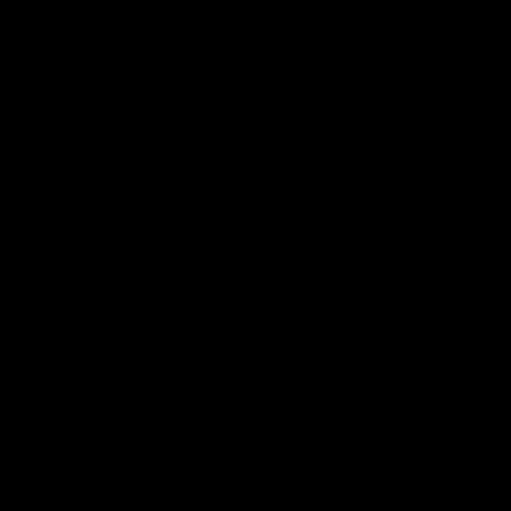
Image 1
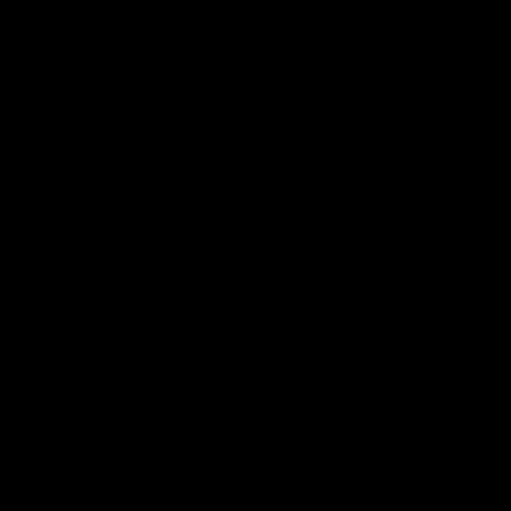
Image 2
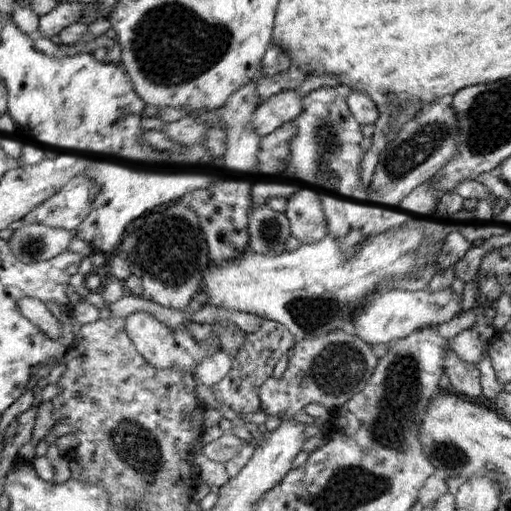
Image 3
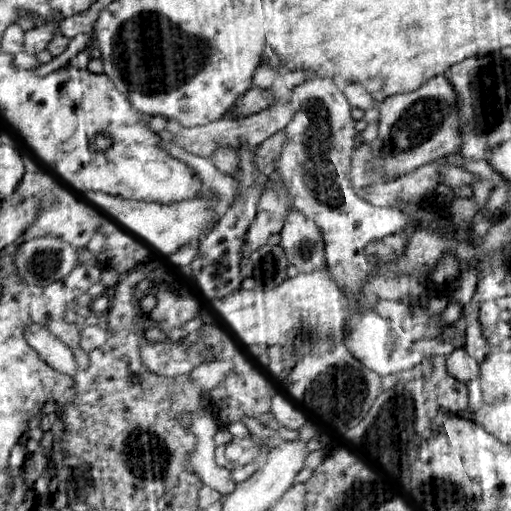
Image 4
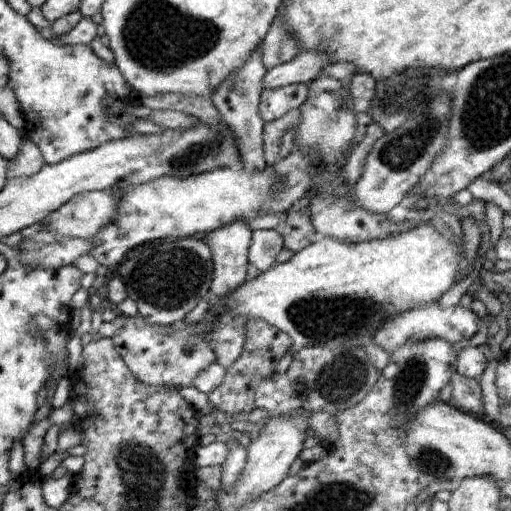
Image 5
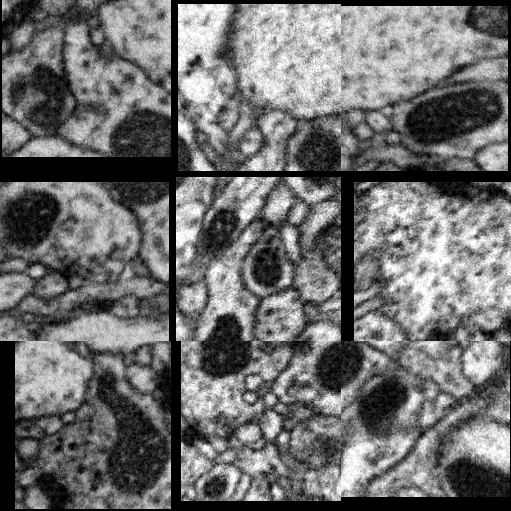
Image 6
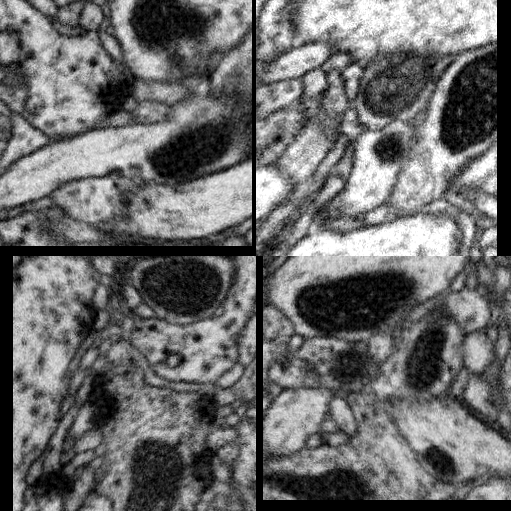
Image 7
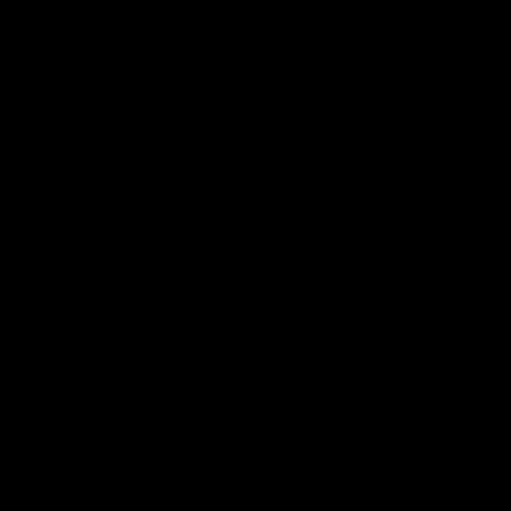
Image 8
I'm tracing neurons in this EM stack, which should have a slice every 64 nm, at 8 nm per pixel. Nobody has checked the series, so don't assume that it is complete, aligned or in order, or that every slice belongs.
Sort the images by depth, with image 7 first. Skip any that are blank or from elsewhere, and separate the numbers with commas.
7, 5, 3, 4, 6

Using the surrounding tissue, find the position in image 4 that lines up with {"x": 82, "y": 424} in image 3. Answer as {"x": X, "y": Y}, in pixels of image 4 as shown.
{"x": 97, "y": 446}

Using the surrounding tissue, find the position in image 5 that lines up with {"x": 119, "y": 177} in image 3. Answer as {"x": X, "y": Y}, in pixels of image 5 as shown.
{"x": 125, "y": 200}

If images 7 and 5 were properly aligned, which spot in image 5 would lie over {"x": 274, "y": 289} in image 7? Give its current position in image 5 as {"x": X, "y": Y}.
{"x": 265, "y": 296}

